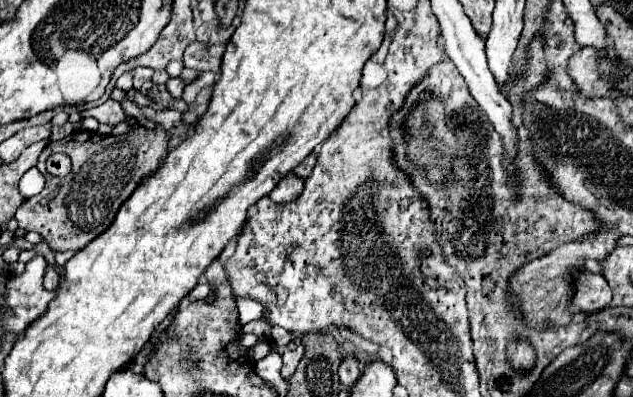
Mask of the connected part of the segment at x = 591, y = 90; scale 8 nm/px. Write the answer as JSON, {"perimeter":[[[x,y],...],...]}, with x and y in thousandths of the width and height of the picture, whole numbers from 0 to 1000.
{"perimeter":[[[924,118],[915,123],[908,139],[899,144],[896,154],[899,189],[908,209],[908,219],[924,239],[924,244],[953,244],[965,224],[962,204],[949,204],[949,189],[943,184],[943,128]]]}

